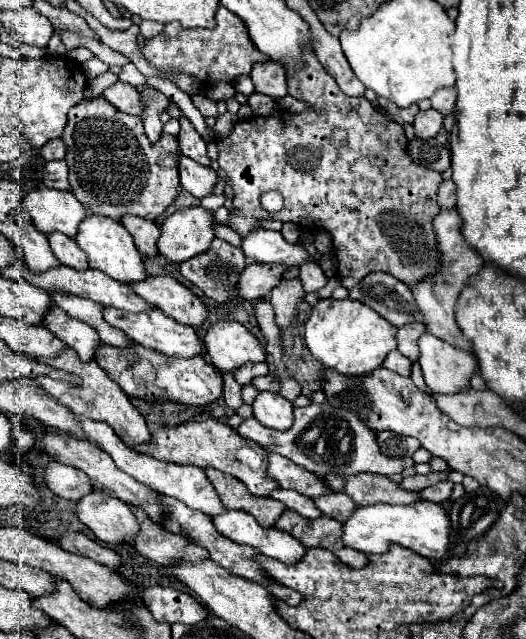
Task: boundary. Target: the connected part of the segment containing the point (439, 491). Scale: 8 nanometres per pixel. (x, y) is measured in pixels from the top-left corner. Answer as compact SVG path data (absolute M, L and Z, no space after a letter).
M445 480L441 484L435 484L435 486L429 486L429 488L421 490L419 496L421 496L421 500L429 500L429 502L441 504L441 502L445 502L451 496L451 490L453 490L453 484Z

